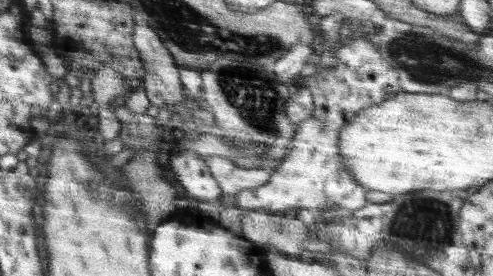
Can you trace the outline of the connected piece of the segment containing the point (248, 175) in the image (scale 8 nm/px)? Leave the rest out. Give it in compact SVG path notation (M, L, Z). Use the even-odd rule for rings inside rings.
M218 155L205 156L204 162L208 166L208 171L210 171L212 177L217 179L221 187L220 200L224 203L224 209L237 206L236 194L240 190L260 187L268 182L270 176L272 176L270 169L240 168L234 164L234 160Z

